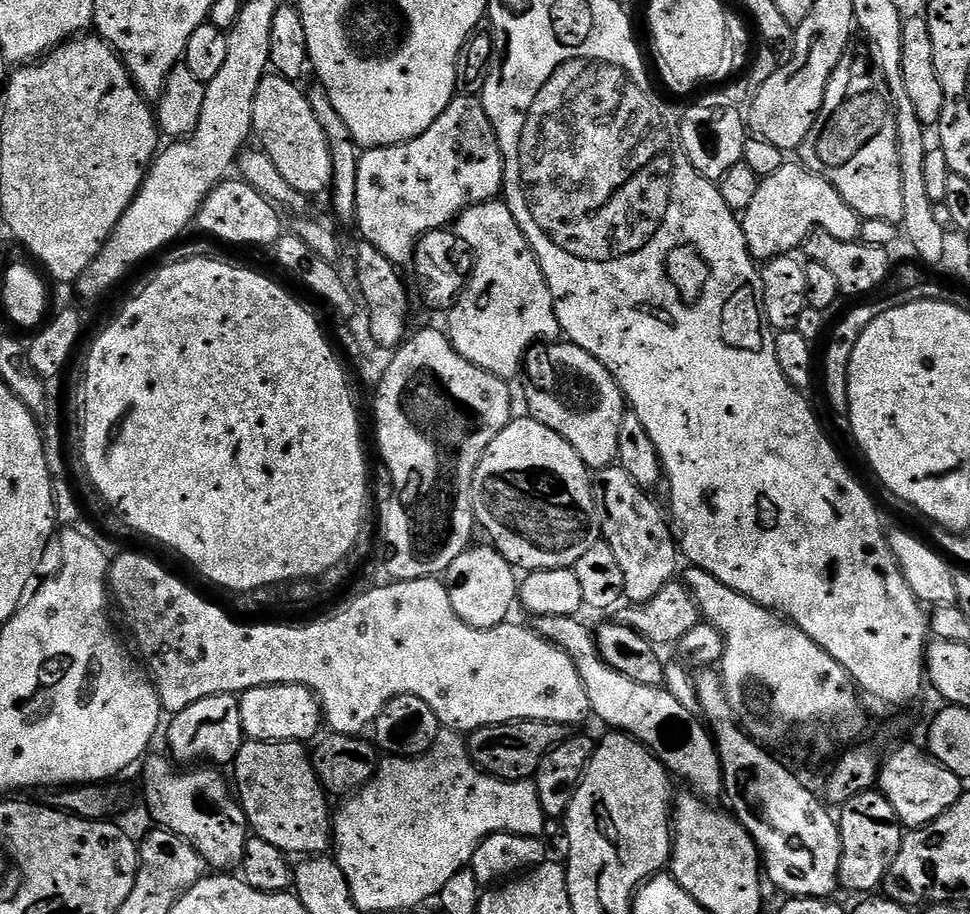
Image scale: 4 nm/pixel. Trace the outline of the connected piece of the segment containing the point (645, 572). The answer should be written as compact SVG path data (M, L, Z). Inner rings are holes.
M619 466L599 469L592 476L592 493L603 543L614 550L618 567L622 570L624 600L632 604L652 600L654 594L677 575L678 540L665 513L663 516L659 506L648 497L651 495L639 488L634 478Z

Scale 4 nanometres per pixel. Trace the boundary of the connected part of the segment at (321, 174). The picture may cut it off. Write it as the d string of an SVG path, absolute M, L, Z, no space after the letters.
M266 74L254 94L254 114L252 115L252 130L255 139L260 139L259 147L278 166L278 174L294 186L294 190L305 194L312 192L329 191L332 183L331 150L327 144L326 134L323 128L318 124L318 118L315 117L314 110L308 101L305 89L299 83L288 80L285 76L275 74Z

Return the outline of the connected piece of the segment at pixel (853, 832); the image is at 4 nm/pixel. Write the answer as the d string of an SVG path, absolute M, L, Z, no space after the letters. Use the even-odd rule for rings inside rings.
M873 790L871 792L863 792L862 794L854 794L854 798L850 798L850 802L846 802L838 812L838 823L840 826L840 883L841 889L845 888L848 892L868 892L864 894L872 894L875 888L879 889L883 885L884 880L888 877L888 871L892 868L894 858L898 854L898 850L902 846L904 837L906 835L905 829L902 827L899 820L896 819L894 814L894 806L890 806L888 799L884 797L884 793L879 790Z

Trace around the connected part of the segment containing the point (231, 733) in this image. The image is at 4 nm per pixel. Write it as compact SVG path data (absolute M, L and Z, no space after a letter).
M223 692L217 696L210 698L202 698L198 702L194 702L190 706L186 706L186 710L175 713L171 717L172 720L167 721L166 732L168 728L168 748L173 761L179 762L181 765L188 766L193 762L200 762L203 756L209 756L211 763L216 766L224 766L220 764L235 765L238 758L238 750L242 750L242 746L246 742L244 731L242 730L242 714L240 713L240 701L233 693Z

